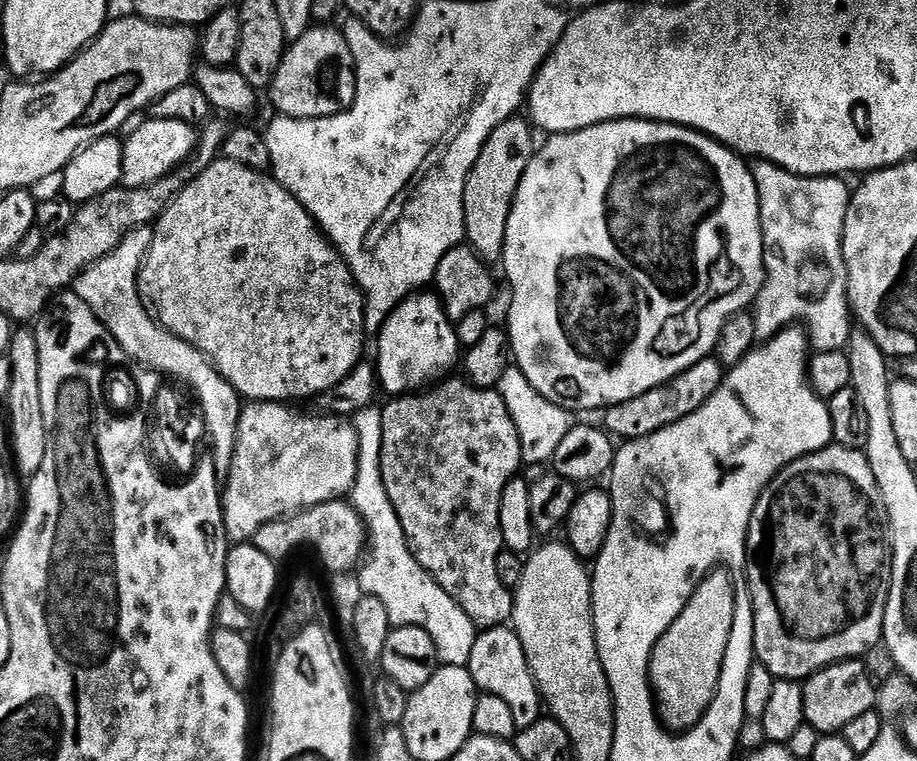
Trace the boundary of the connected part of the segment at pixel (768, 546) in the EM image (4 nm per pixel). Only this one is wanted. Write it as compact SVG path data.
M829 446L820 452L804 456L793 464L788 464L768 483L750 518L746 575L754 610L756 658L759 663L766 666L766 670L770 670L770 674L774 677L800 682L813 676L815 672L822 671L823 668L831 667L832 664L840 664L843 660L860 660L875 644L879 645L883 641L886 602L892 585L892 546L888 531L886 502L882 502L882 490L878 490L874 470L870 470L870 462L863 451L855 452L849 448Z

